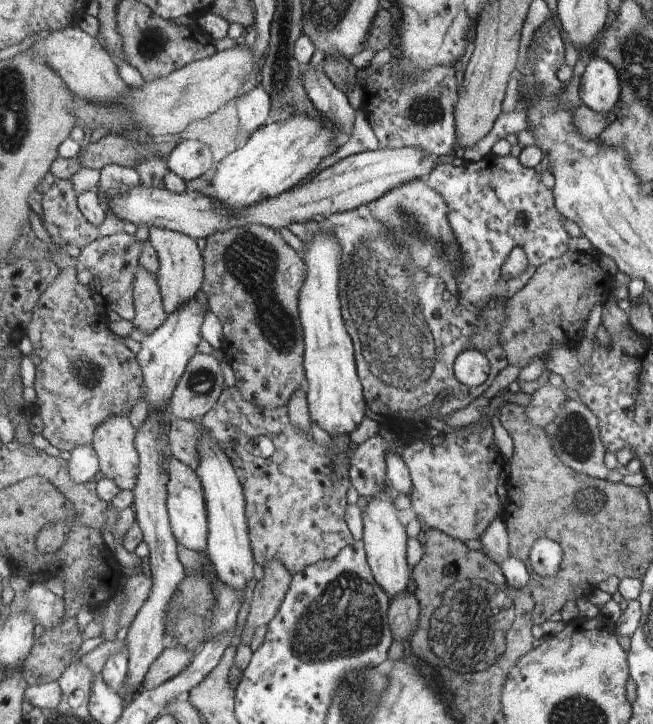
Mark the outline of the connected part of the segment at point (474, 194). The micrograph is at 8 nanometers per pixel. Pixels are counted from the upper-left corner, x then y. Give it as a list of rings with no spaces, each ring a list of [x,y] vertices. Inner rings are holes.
[[[490,153],[477,163],[468,162],[462,166],[455,166],[453,162],[439,164],[427,178],[427,182],[445,198],[449,206],[449,222],[462,253],[460,273],[456,277],[458,292],[463,303],[474,310],[497,306],[501,304],[501,300],[512,300],[533,279],[537,269],[549,260],[565,256],[565,252],[569,251],[572,237],[563,226],[564,216],[556,208],[554,190],[549,190],[545,182],[541,182],[539,172],[535,168],[523,166],[517,156],[497,156]],[[517,246],[525,250],[529,258],[529,268],[517,278],[506,279],[502,275],[502,268]]]

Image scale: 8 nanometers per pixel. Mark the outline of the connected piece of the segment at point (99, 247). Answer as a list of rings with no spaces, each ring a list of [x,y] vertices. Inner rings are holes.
[[[122,232],[112,237],[99,238],[88,244],[77,258],[76,269],[79,280],[88,283],[88,288],[95,288],[97,277],[99,278],[99,299],[106,309],[115,311],[122,318],[133,322],[136,317],[134,303],[134,284],[136,274],[140,268],[139,258],[143,252],[143,241],[135,239],[133,234]],[[93,277],[93,280],[91,278]]]

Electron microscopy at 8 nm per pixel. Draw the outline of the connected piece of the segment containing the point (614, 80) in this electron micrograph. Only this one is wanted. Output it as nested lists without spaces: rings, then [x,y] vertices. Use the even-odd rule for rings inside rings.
[[[592,55],[580,80],[582,104],[595,112],[609,112],[619,106],[621,80],[617,69],[604,58]]]

